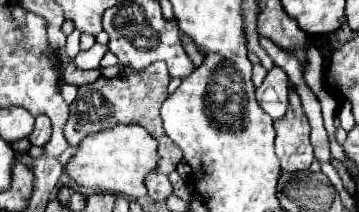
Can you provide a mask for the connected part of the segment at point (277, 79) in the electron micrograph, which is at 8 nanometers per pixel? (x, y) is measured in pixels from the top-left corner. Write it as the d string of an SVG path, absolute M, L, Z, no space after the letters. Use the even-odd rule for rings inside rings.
M274 66L274 68L266 74L266 78L264 78L264 82L262 82L262 86L258 88L256 94L258 94L260 104L268 110L268 114L270 114L272 118L280 118L280 116L284 116L284 112L286 112L288 106L288 76L286 76L286 72L284 72L280 66ZM268 86L272 86L272 88L278 92L278 102L274 104L276 112L272 112L270 108L266 108L268 102L262 100L262 94L264 94L264 90L266 90Z

